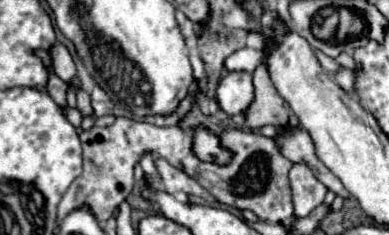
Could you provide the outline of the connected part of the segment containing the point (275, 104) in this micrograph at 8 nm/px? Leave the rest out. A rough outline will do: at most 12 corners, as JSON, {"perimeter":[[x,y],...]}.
{"perimeter":[[265,65],[253,71],[255,97],[243,125],[287,127],[291,109]]}

